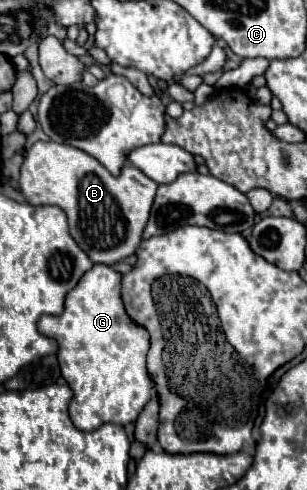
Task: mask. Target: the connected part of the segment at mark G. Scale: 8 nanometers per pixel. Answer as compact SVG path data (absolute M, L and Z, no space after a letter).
M94 264L68 292L68 302L60 316L42 316L38 330L58 342L58 362L62 376L74 390L70 418L78 430L96 430L102 424L126 426L152 398L154 382L146 370L150 334L134 324L126 314L120 296L122 274L112 266Z

